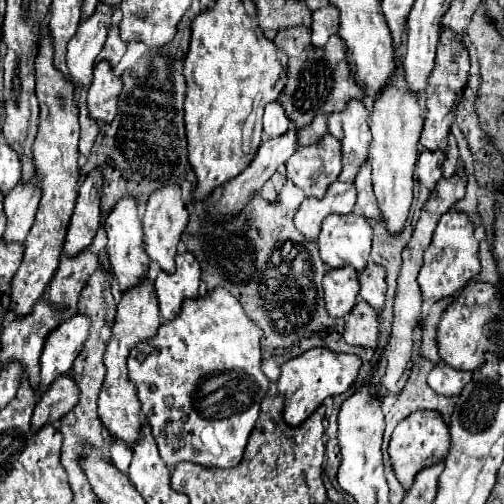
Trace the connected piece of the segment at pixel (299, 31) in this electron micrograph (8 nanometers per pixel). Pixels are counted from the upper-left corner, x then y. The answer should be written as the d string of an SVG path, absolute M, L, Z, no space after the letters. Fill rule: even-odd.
M287 27L277 31L275 39L273 39L275 47L281 49L287 57L287 85L283 89L283 93L279 95L279 103L283 105L289 121L293 123L295 129L307 127L315 115L319 113L335 113L345 109L345 101L357 97L363 99L363 89L359 89L359 85L353 81L349 65L345 61L345 43L341 41L339 35L333 35L323 47L321 47L321 59L311 61L309 59L309 27Z

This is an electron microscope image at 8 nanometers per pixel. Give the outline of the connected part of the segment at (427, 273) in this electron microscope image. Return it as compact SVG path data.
M447 211L431 239L431 245L425 249L425 263L419 271L419 285L425 299L445 299L461 291L467 281L475 279L481 273L479 265L479 241L473 235L473 223L465 213Z

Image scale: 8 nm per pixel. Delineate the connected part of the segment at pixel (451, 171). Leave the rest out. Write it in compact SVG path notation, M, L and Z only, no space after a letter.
M449 135L447 157L445 157L445 163L443 163L443 177L453 177L453 175L455 175L455 171L457 171L457 159L459 159L457 143L455 143L455 137Z

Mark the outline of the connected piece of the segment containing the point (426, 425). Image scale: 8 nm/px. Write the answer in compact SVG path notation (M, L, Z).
M417 411L405 417L405 421L401 421L393 431L393 437L389 443L393 471L405 489L411 489L413 479L421 469L443 461L445 453L449 453L449 427L441 419L441 415L433 411Z

